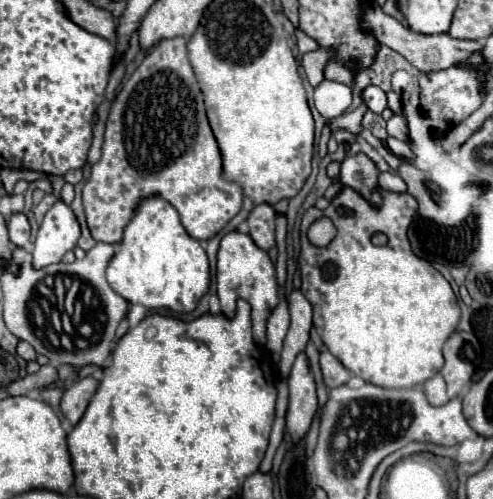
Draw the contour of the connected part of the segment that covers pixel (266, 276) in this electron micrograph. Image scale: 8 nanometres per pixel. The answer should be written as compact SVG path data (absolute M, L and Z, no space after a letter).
M231 231L221 239L217 251L217 295L221 301L221 309L227 317L235 313L235 301L241 297L249 301L253 309L253 337L259 345L265 345L265 321L269 313L277 307L277 281L275 281L275 267L269 259L267 251L259 249L255 241L241 231Z

